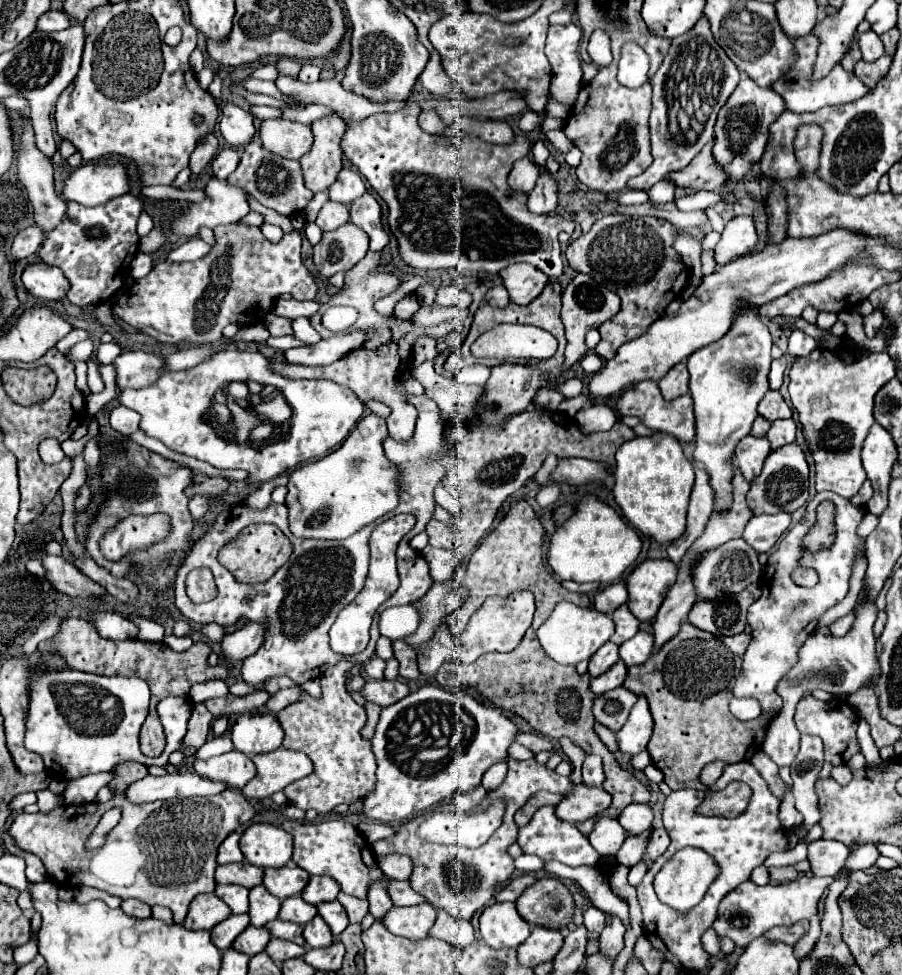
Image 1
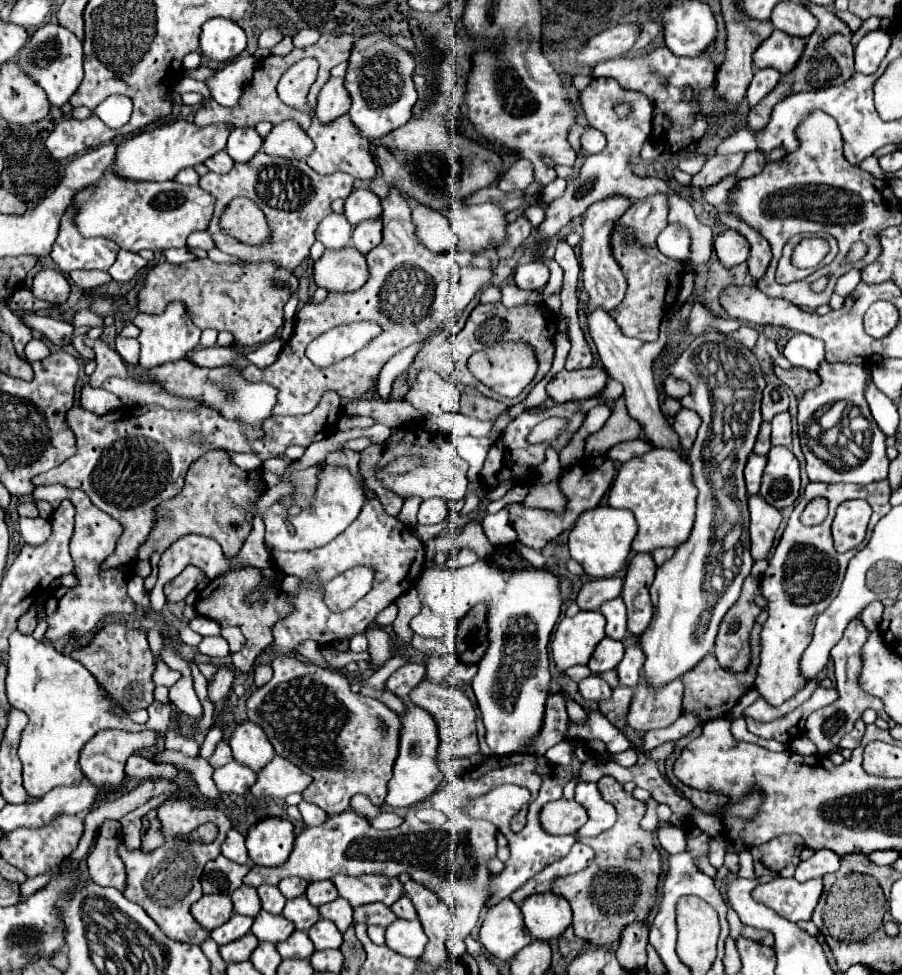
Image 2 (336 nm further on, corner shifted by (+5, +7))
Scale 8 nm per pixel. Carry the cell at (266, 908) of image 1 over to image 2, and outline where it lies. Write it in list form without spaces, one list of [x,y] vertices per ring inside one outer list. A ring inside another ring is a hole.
[[[260,885],[258,887],[258,897],[262,901],[262,909],[272,913],[272,915],[280,915],[286,903],[286,897],[280,893],[278,887],[274,885]]]

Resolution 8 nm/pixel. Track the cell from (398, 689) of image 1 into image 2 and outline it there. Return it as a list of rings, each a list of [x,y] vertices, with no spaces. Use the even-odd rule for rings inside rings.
[[[406,663],[386,679],[386,691],[398,695],[400,699],[408,699],[408,693],[422,681],[424,675],[426,675],[424,665]]]

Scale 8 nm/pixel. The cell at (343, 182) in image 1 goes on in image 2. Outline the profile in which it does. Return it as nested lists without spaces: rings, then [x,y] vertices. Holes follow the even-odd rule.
[[[354,189],[344,203],[344,215],[352,225],[358,225],[364,219],[376,219],[380,213],[380,199],[370,189]]]

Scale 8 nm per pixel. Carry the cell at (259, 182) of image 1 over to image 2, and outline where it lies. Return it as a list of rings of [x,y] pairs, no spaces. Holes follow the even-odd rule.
[[[264,151],[256,153],[248,163],[236,163],[232,171],[226,175],[206,173],[204,177],[200,177],[200,187],[216,197],[216,213],[208,225],[208,231],[216,241],[216,247],[228,255],[236,255],[242,261],[268,261],[288,271],[294,271],[310,255],[310,247],[316,241],[314,231],[318,223],[328,213],[332,213],[330,203],[334,199],[344,199],[350,195],[352,183],[354,177],[348,177],[348,173],[332,173],[324,177],[310,169],[306,161],[270,157]],[[236,197],[248,197],[266,215],[270,227],[270,239],[266,243],[244,245],[242,241],[236,241],[220,229],[220,217],[226,205]]]

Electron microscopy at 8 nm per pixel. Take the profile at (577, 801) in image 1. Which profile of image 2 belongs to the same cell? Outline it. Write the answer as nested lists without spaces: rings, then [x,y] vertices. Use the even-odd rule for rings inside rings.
[[[568,799],[552,801],[540,811],[540,823],[552,835],[576,833],[586,823],[586,817],[586,809],[580,803]]]

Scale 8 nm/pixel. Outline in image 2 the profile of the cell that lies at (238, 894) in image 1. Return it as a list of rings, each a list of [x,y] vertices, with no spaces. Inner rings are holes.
[[[242,885],[238,887],[232,895],[232,903],[234,903],[234,913],[238,915],[248,915],[248,917],[256,917],[260,913],[260,899],[254,887]]]

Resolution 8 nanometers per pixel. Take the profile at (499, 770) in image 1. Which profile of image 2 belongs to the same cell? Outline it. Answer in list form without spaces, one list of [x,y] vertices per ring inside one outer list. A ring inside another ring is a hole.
[[[478,561],[468,567],[460,569],[442,569],[442,567],[428,567],[424,569],[418,581],[418,597],[422,605],[428,605],[434,613],[448,617],[448,619],[462,619],[472,605],[484,601],[490,607],[488,613],[488,641],[490,647],[486,657],[478,663],[478,673],[472,679],[472,689],[478,699],[478,707],[482,711],[482,721],[486,725],[486,743],[494,755],[511,755],[520,753],[524,746],[529,746],[532,737],[536,737],[542,729],[546,699],[550,695],[550,671],[548,671],[548,639],[552,627],[560,617],[560,591],[558,579],[550,571],[516,571],[504,573],[492,567],[486,561]]]

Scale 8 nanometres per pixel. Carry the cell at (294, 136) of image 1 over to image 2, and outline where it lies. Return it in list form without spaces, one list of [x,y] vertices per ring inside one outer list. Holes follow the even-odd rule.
[[[282,121],[264,137],[262,151],[288,159],[306,159],[314,151],[314,143],[300,125],[294,121]]]

